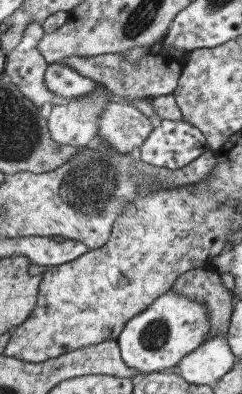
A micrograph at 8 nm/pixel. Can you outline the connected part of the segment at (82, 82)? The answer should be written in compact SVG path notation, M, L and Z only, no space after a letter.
M59 61L47 65L43 74L43 83L52 94L62 98L89 94L92 89L98 87L102 87L107 92L106 87L101 83L80 76L73 68Z

